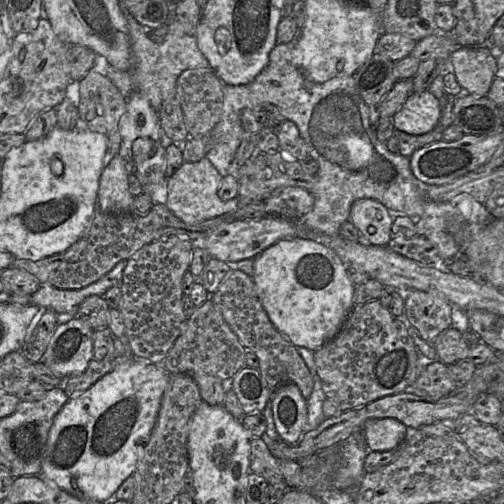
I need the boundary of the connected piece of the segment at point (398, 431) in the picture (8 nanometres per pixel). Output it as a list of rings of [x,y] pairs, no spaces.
[[[393,418],[369,419],[362,430],[369,451],[389,451],[406,439],[408,428]]]

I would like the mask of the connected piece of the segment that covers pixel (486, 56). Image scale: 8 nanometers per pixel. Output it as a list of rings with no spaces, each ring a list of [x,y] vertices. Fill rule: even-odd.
[[[486,45],[460,46],[449,58],[462,91],[475,96],[486,96],[496,77],[496,58]]]

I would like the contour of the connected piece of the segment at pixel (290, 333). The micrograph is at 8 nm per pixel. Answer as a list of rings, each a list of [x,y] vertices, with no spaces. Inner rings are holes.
[[[295,237],[279,240],[254,258],[252,275],[257,296],[276,329],[295,347],[316,351],[341,330],[354,306],[355,285],[350,281],[346,265],[339,256],[321,243]]]

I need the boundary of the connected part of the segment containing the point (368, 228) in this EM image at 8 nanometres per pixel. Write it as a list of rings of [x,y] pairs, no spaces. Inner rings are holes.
[[[370,198],[356,200],[349,220],[370,244],[387,247],[392,238],[393,220],[381,202]]]

